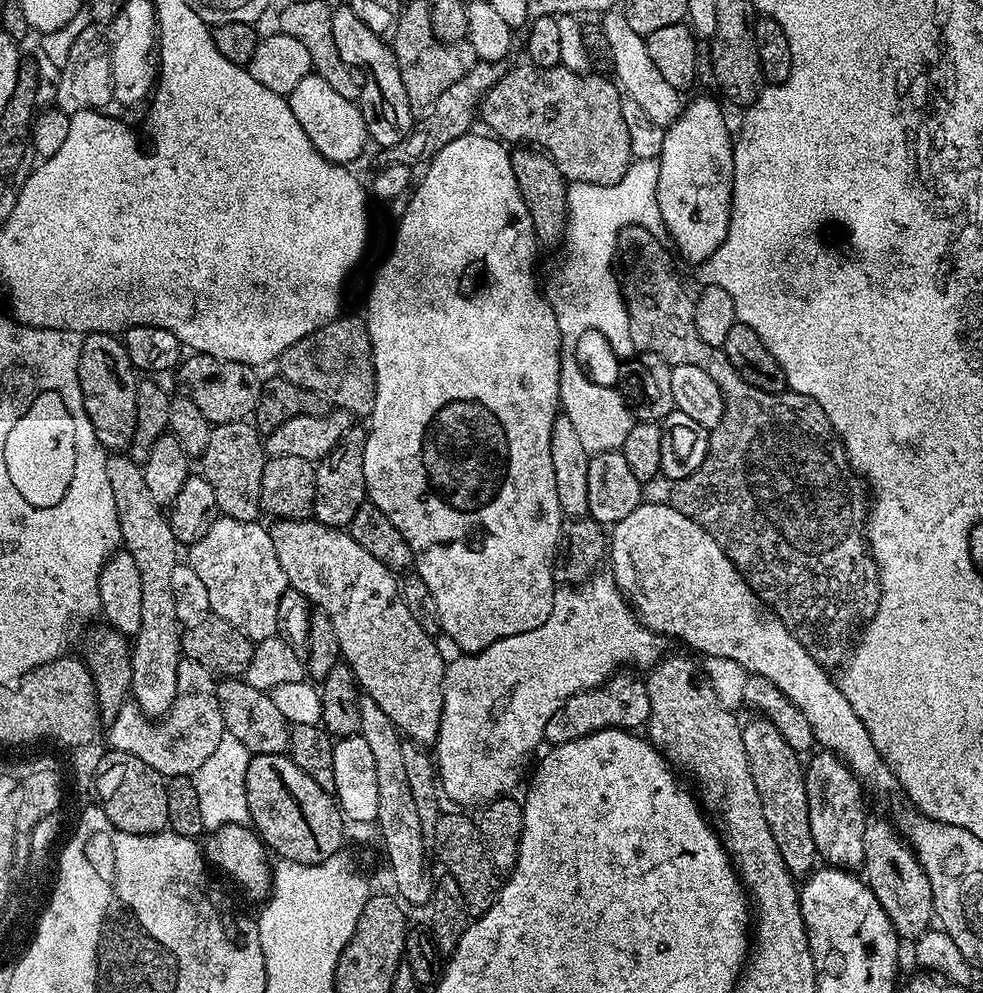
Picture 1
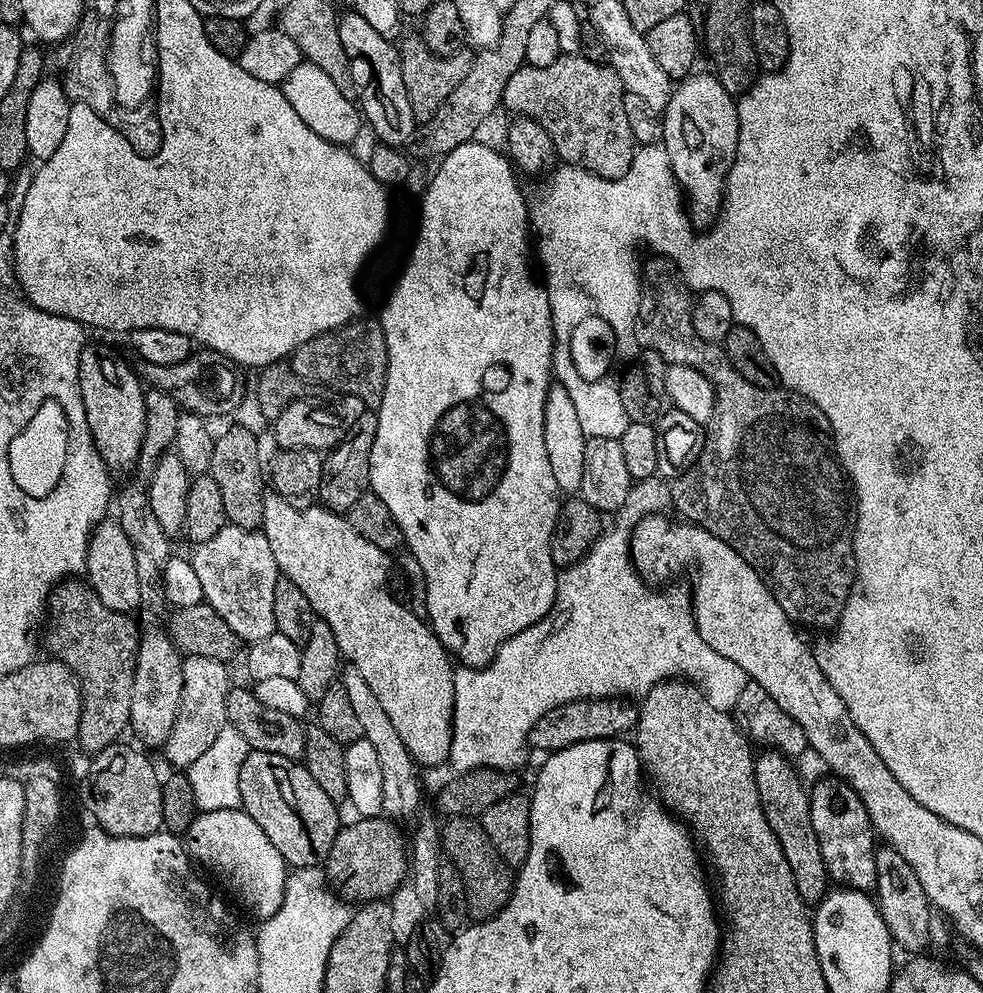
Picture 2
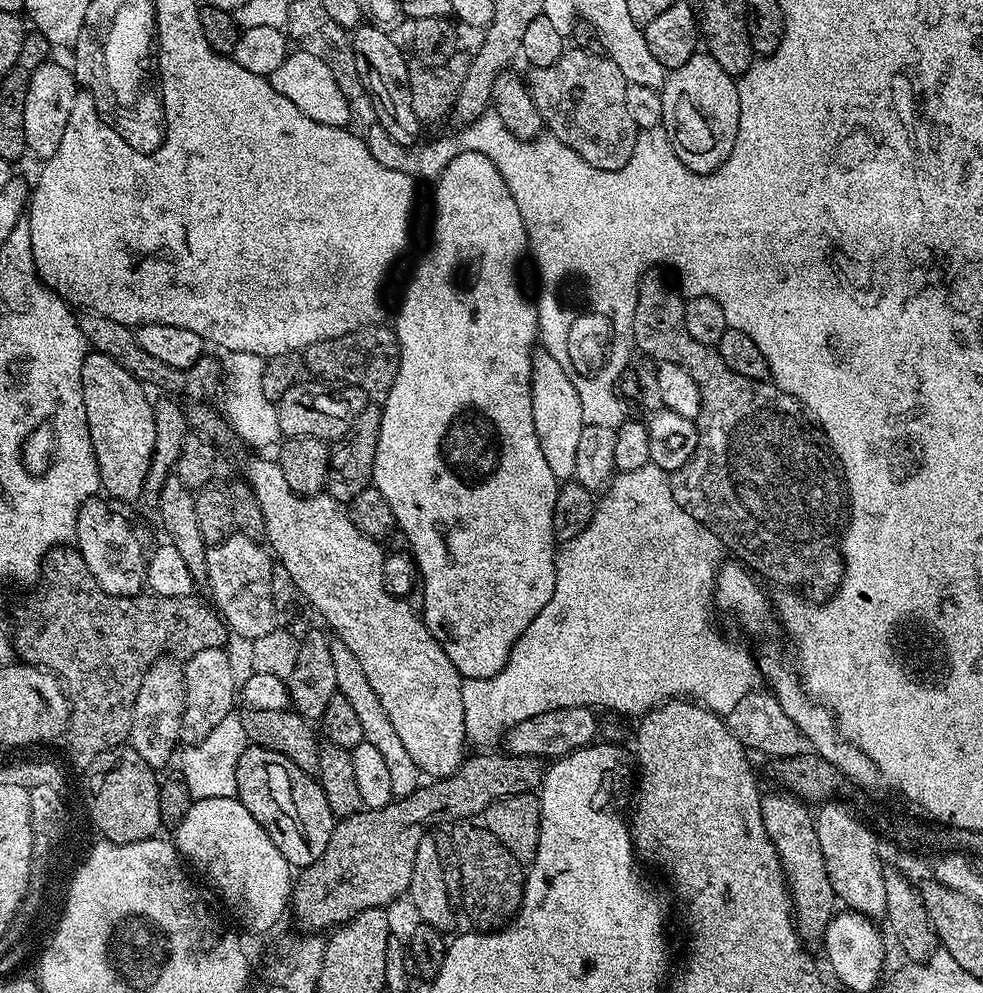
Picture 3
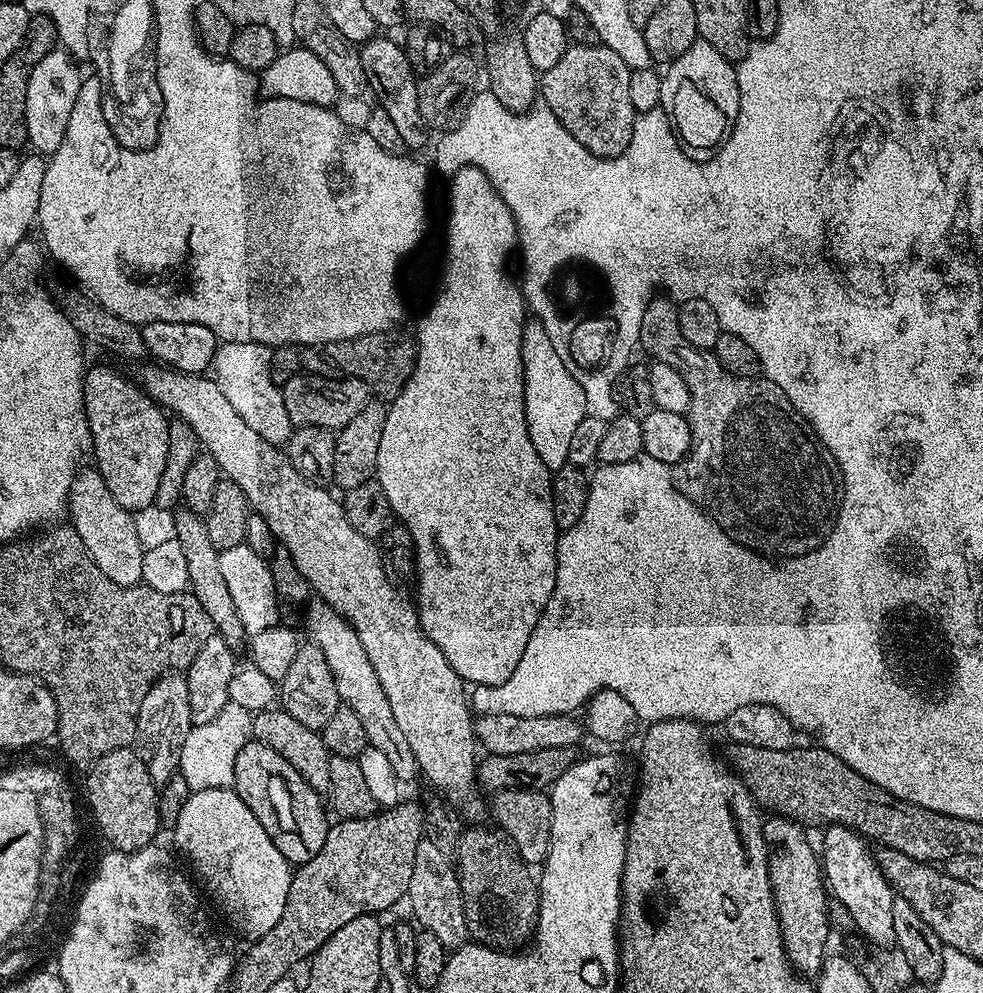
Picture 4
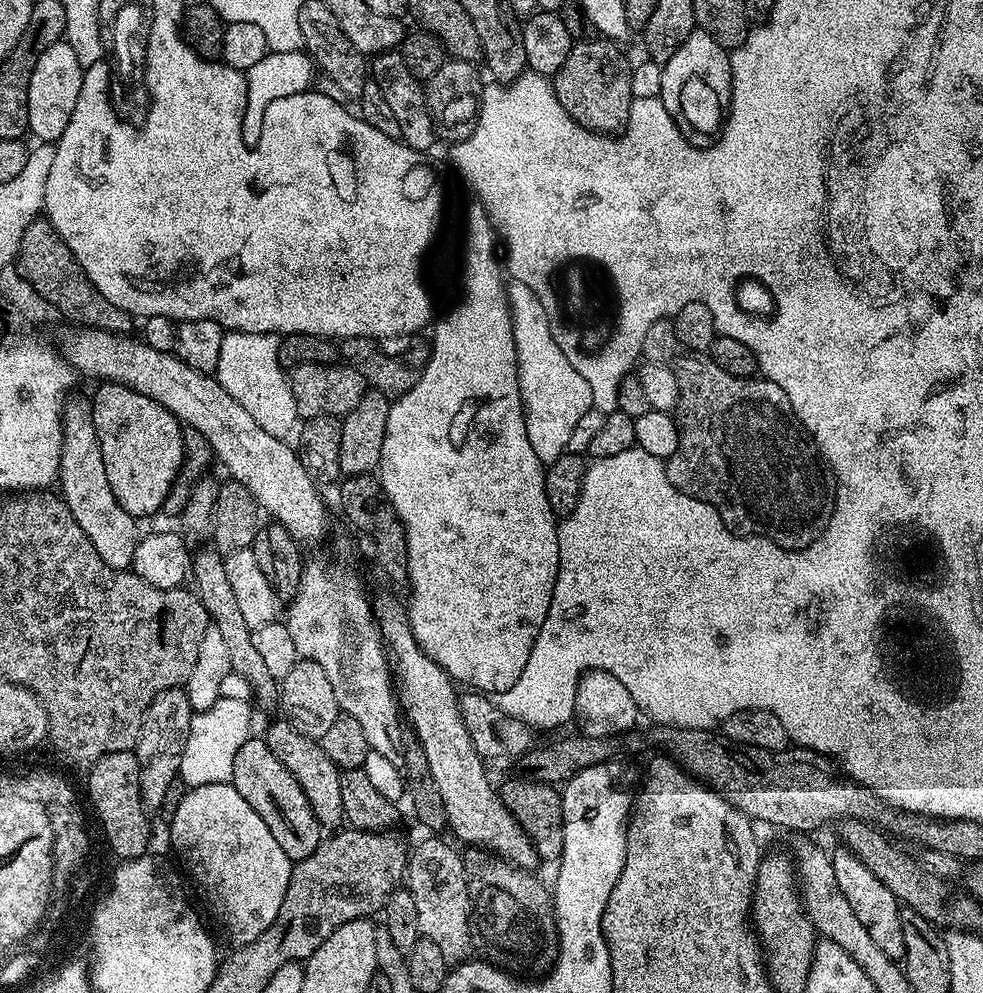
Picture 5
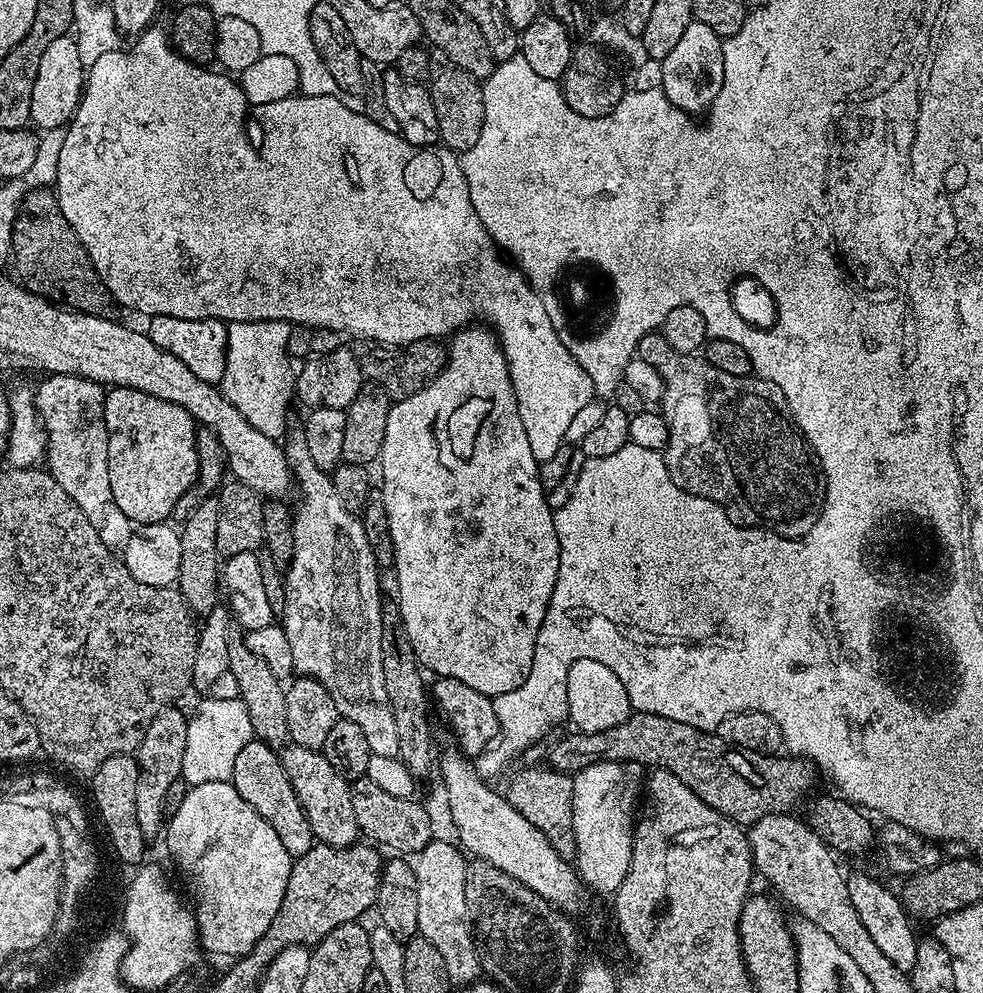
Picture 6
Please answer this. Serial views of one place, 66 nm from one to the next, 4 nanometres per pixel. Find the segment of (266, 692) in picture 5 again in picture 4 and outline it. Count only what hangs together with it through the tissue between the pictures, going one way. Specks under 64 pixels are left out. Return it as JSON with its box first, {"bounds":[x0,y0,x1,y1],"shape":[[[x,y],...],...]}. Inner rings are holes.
{"bounds":[174,510,246,650],"shape":[[[187,510],[177,511],[175,516],[174,538],[178,542],[178,546],[182,546],[184,557],[186,557],[188,588],[192,596],[198,598],[198,602],[202,602],[202,610],[206,610],[213,629],[223,638],[226,646],[230,646],[233,650],[240,650],[243,644],[245,647],[246,633],[242,620],[238,618],[234,602],[230,599],[230,590],[227,589],[226,582],[222,579],[222,570],[218,567],[220,553],[214,546],[214,542],[210,542],[210,534],[206,534],[204,520],[197,513]]]}

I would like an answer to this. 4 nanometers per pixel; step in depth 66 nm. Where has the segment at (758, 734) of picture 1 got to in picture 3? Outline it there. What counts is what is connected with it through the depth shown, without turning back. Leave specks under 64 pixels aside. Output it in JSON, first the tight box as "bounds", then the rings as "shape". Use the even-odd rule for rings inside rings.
{"bounds":[760,790,838,945],"shape":[[[775,790],[765,791],[760,798],[762,810],[762,822],[766,826],[766,834],[774,842],[778,850],[778,858],[782,862],[782,870],[788,877],[788,893],[792,896],[792,914],[796,921],[796,930],[800,933],[801,941],[805,945],[819,945],[823,941],[828,923],[832,920],[838,908],[838,901],[834,894],[834,886],[830,886],[830,874],[826,874],[826,858],[822,858],[822,846],[818,846],[818,834],[816,833],[816,821],[809,805],[790,792]]]}

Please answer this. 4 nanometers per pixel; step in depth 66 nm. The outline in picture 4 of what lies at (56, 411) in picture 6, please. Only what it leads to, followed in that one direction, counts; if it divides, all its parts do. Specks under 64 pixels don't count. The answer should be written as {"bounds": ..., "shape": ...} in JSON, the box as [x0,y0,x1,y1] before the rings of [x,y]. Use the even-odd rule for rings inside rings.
{"bounds":[66,467,146,588],"shape":[[[95,467],[86,468],[77,471],[68,491],[66,512],[69,517],[72,515],[71,527],[76,529],[78,538],[82,538],[88,556],[98,566],[100,573],[110,578],[110,582],[127,588],[131,584],[141,583],[144,579],[142,558],[146,551],[146,544],[140,541],[140,532],[132,521],[135,520],[133,513],[118,506],[118,502],[114,502],[114,494],[106,490],[106,482]]]}

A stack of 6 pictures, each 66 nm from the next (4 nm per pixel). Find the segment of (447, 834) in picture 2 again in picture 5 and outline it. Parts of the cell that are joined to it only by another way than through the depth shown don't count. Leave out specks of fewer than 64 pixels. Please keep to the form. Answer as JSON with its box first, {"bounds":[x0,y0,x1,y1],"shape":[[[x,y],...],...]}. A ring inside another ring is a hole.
{"bounds":[462,847,558,974],"shape":[[[469,847],[462,857],[471,909],[473,949],[489,964],[513,974],[519,973],[520,964],[555,964],[558,937],[549,885],[532,876],[536,874],[529,869],[514,866],[484,848]]]}

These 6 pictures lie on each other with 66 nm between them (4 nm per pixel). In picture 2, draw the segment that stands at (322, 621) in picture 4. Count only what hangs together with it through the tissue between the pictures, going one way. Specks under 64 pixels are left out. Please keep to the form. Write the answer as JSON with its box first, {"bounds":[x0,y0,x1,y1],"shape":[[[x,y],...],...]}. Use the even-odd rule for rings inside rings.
{"bounds":[342,667,421,818],"shape":[[[345,667],[342,672],[342,683],[346,694],[350,697],[350,706],[354,709],[354,715],[362,725],[363,739],[368,740],[378,754],[378,763],[382,770],[383,815],[388,818],[412,815],[415,817],[421,807],[419,806],[420,776],[416,773],[418,771],[416,759],[410,754],[410,750],[406,750],[398,730],[394,730],[390,718],[386,715],[386,709],[379,704],[376,695],[370,691],[370,686],[366,686],[362,674],[358,674],[358,670],[354,667]]]}

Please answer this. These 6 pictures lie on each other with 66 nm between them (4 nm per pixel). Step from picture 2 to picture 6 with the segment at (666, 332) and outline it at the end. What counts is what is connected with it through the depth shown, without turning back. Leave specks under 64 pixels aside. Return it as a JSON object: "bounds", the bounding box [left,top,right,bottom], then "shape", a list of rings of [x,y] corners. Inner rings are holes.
{"bounds":[635,331,824,539],"shape":[[[659,331],[647,332],[638,342],[635,355],[654,366],[664,383],[662,415],[668,427],[668,444],[663,450],[662,457],[672,481],[690,494],[714,501],[719,508],[724,509],[724,513],[730,519],[741,524],[743,528],[766,528],[788,539],[804,536],[810,530],[810,526],[814,526],[814,522],[820,517],[820,510],[824,504],[824,478],[818,471],[817,463],[814,461],[807,440],[796,427],[796,422],[788,409],[786,396],[782,394],[782,390],[778,390],[778,386],[774,386],[774,382],[763,380],[755,374],[750,376],[725,374],[723,370],[718,370],[718,366],[710,366],[710,362],[706,362],[703,355],[674,350],[674,346],[670,346],[670,342],[666,342],[666,338]]]}

